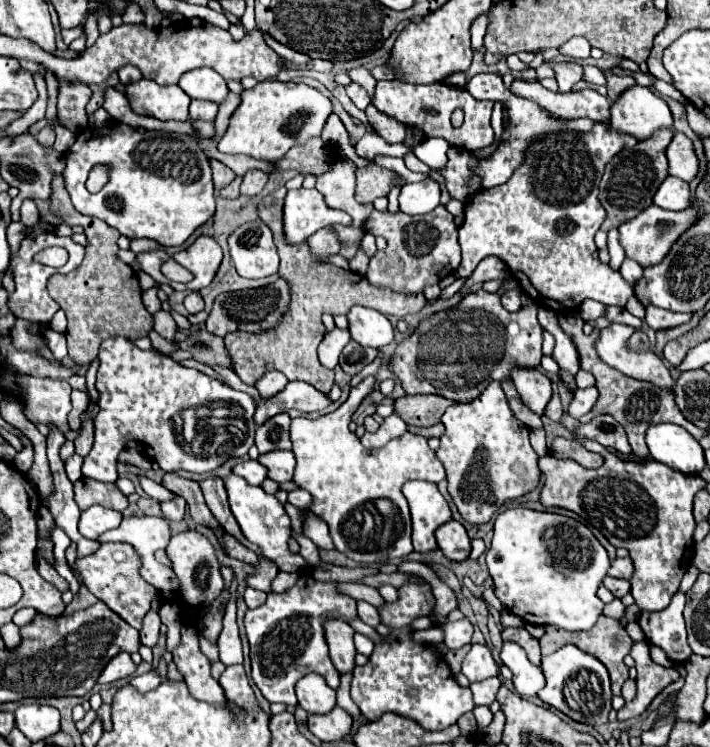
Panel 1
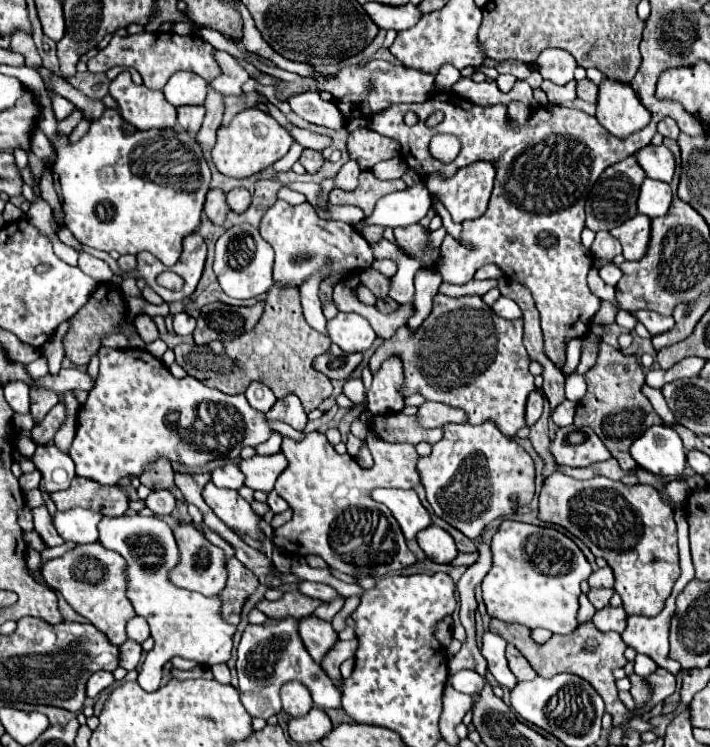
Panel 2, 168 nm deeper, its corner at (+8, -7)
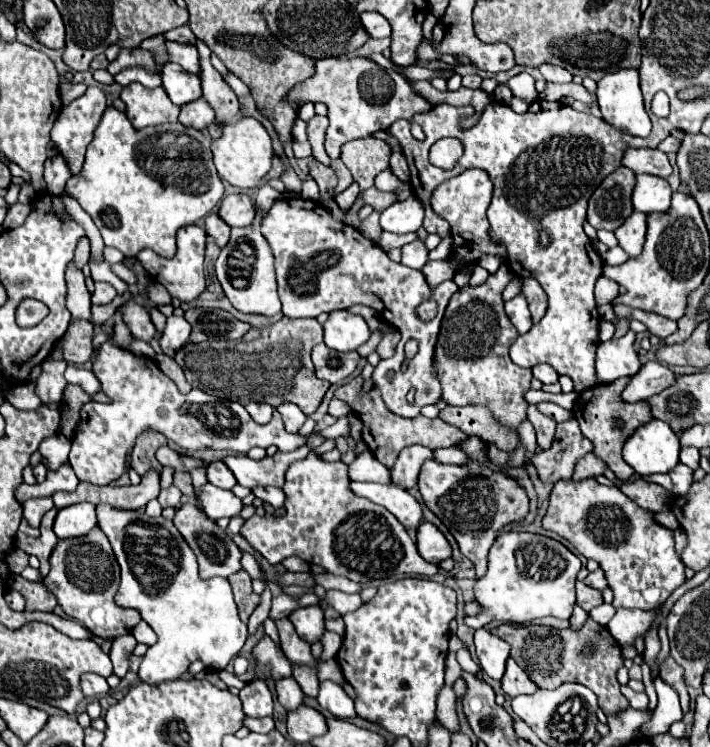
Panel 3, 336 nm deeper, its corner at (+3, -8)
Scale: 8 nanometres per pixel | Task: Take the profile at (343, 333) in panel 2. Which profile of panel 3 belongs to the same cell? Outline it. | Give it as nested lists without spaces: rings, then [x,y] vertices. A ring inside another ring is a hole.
[[[336,310],[324,324],[324,344],[338,352],[358,350],[370,338],[370,328],[362,316]]]

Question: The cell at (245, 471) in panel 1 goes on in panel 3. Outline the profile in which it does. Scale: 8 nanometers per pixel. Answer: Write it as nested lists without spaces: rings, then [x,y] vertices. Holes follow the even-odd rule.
[[[210,462],[206,466],[206,476],[208,476],[210,484],[224,488],[224,490],[232,490],[236,486],[236,478],[224,462]]]

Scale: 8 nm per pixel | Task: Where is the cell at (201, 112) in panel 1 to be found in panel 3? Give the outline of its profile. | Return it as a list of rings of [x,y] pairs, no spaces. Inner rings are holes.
[[[198,98],[198,100],[182,106],[180,122],[184,126],[192,126],[196,130],[206,130],[210,126],[210,122],[214,122],[214,110],[210,108],[210,104],[204,98]]]

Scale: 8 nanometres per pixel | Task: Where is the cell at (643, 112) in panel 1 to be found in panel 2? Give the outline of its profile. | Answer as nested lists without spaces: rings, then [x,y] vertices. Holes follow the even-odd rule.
[[[603,79],[595,117],[611,135],[627,137],[647,127],[651,113],[641,105],[629,83]]]

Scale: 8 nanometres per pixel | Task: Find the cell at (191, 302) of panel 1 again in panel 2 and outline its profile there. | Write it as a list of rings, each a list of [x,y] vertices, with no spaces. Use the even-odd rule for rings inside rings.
[[[177,313],[173,315],[173,331],[175,335],[191,335],[195,329],[195,319],[189,317],[187,313]]]

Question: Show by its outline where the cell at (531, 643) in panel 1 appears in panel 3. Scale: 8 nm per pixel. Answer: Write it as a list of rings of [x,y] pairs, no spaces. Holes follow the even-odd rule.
[[[508,658],[506,664],[506,674],[502,678],[502,688],[506,694],[510,694],[512,698],[518,694],[532,694],[538,690],[536,682],[530,680],[530,676],[514,662],[514,658]]]

